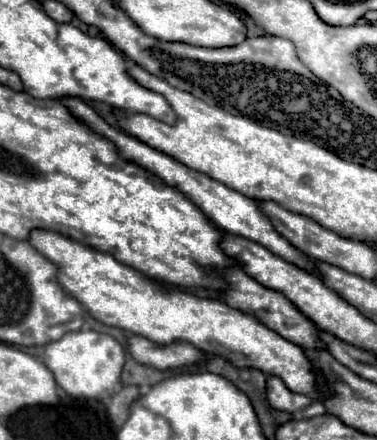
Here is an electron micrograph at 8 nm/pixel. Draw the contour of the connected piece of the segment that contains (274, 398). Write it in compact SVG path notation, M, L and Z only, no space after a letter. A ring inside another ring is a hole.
M275 376L267 378L267 400L275 410L283 410L283 412L299 412L313 402L305 394L295 394L287 390L283 380Z

